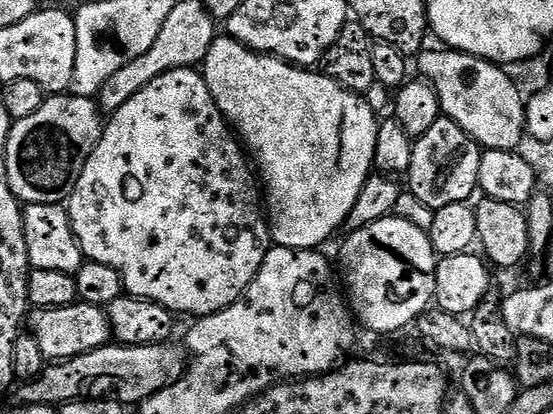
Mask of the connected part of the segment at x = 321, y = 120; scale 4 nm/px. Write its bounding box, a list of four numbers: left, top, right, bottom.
[203,36,378,249]

